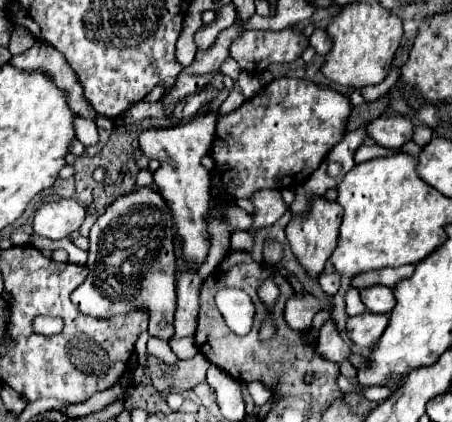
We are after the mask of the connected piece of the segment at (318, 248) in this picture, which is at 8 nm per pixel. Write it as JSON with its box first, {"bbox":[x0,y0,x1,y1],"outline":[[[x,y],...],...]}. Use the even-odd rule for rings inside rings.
{"bbox":[286,197,342,277],"outline":[[[316,197],[308,217],[294,217],[286,227],[286,237],[290,241],[290,249],[296,255],[298,263],[310,277],[318,277],[330,259],[332,251],[338,245],[338,227],[342,223],[342,209],[336,201],[326,201],[324,197]]]}

